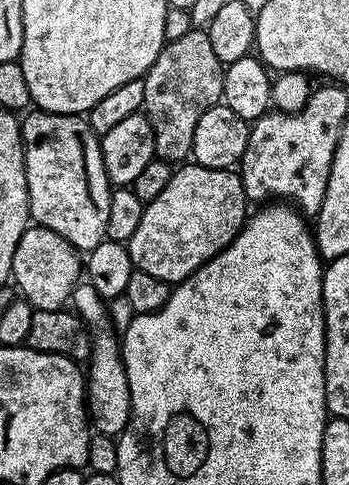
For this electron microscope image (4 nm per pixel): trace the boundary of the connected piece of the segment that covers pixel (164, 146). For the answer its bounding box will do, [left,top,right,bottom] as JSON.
[143,29,226,165]

